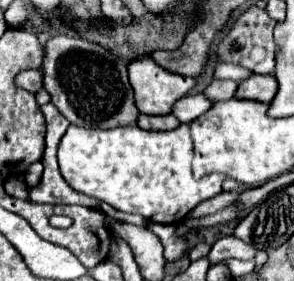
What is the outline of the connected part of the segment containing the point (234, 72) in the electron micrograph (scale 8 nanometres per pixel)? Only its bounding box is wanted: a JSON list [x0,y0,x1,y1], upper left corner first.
[214,64,252,82]

